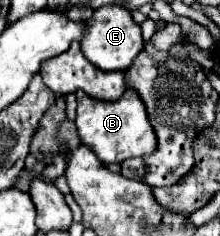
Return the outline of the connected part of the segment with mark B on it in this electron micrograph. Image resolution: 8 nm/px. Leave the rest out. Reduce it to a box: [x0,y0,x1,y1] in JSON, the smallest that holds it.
[77,87,157,163]

